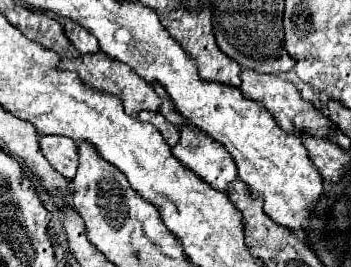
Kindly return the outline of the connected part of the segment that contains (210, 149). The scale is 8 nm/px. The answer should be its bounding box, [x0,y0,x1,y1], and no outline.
[173,126,237,192]

